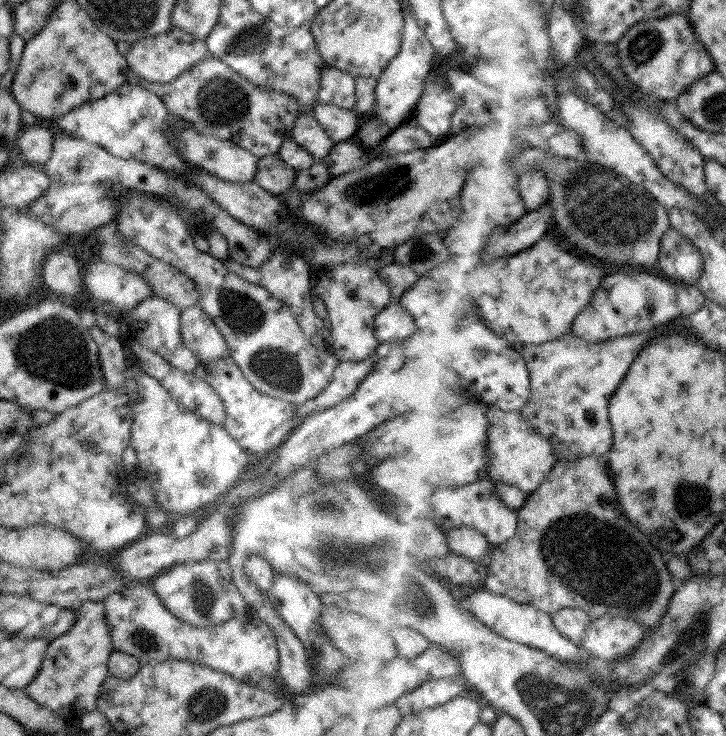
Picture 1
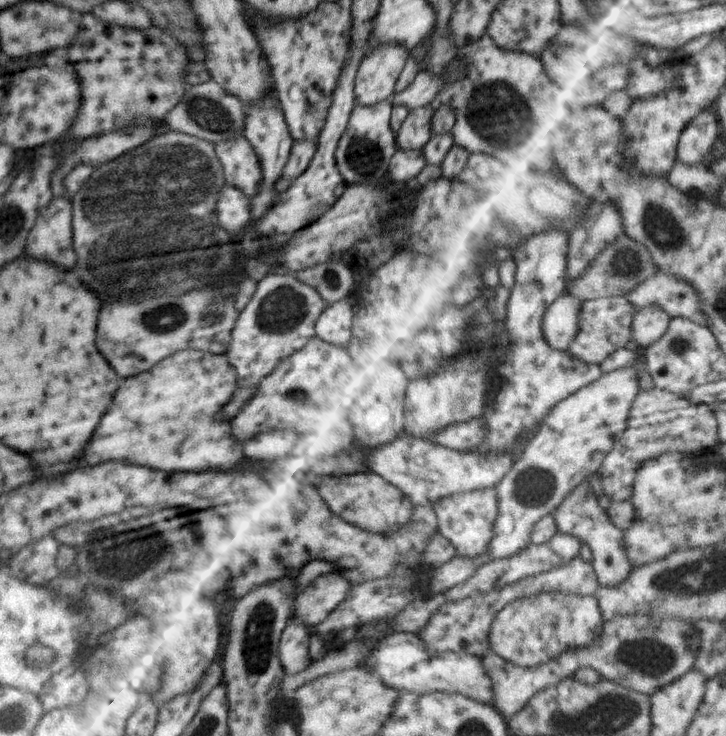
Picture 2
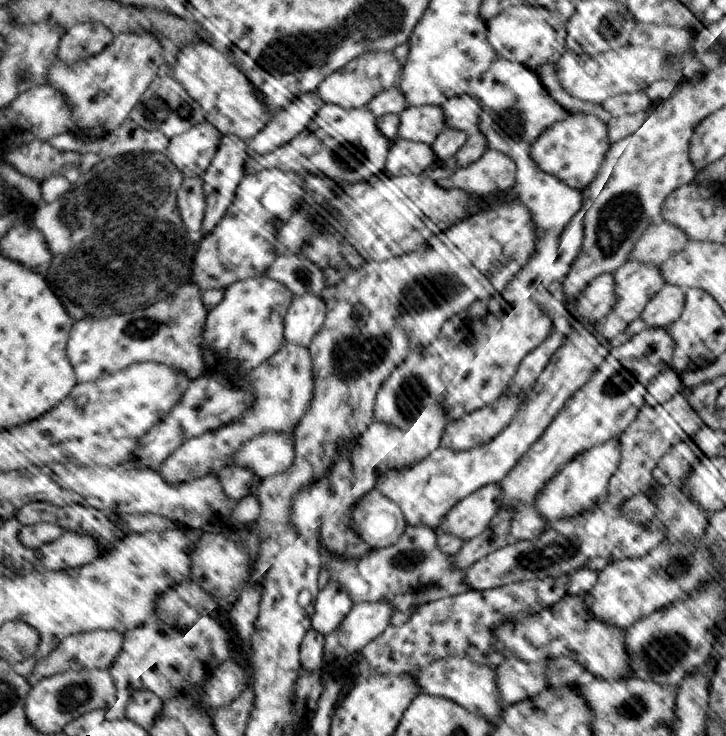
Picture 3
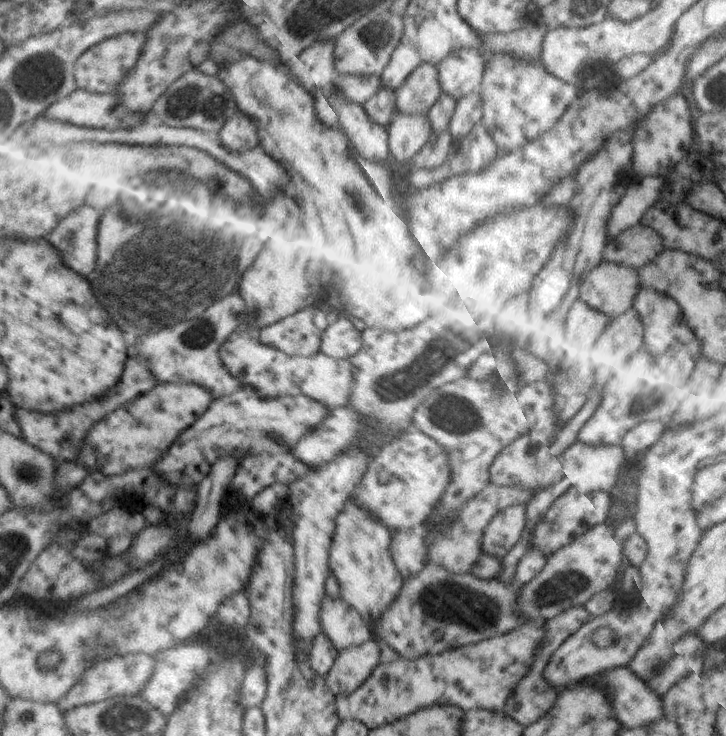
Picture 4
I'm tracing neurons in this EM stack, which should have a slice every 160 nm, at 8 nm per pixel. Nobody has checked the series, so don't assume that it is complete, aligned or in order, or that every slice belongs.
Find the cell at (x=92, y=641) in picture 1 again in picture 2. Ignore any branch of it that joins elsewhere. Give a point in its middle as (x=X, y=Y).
(x=672, y=709)

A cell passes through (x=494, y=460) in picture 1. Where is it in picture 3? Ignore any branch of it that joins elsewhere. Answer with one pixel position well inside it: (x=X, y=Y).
(x=271, y=454)

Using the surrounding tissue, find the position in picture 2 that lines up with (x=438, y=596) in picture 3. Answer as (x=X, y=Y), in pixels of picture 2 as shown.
(x=450, y=594)

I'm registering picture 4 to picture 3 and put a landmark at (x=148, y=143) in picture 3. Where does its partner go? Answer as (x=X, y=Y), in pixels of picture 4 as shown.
(x=175, y=144)

